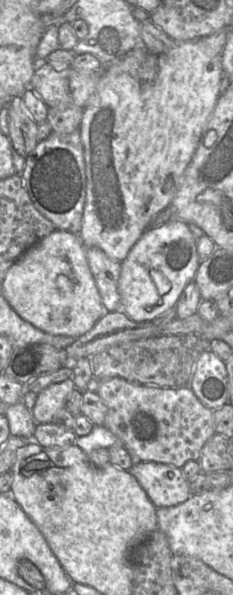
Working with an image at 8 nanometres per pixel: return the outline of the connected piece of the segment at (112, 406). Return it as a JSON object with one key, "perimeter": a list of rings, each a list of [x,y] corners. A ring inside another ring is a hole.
{"perimeter":[[[114,377],[95,380],[92,388],[98,393],[107,407],[104,425],[114,433],[129,451],[135,462],[158,462],[183,468],[190,460],[198,461],[206,441],[215,434],[213,410],[207,408],[195,395],[190,386],[162,388],[131,383]]]}

